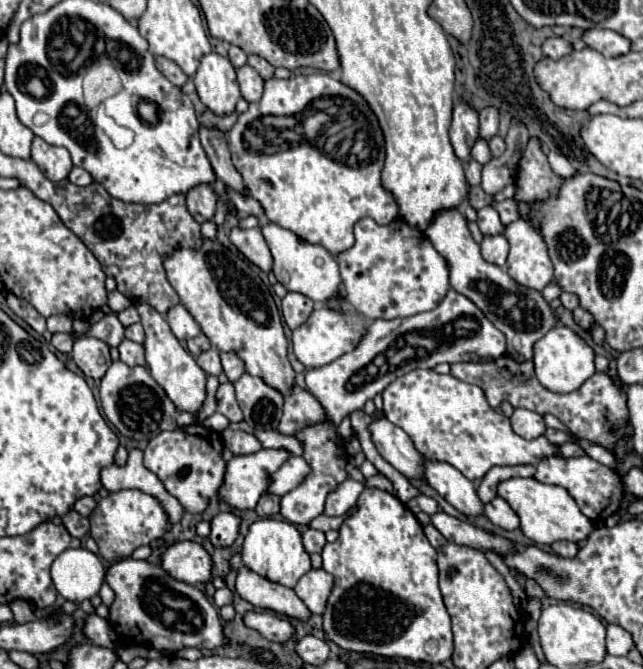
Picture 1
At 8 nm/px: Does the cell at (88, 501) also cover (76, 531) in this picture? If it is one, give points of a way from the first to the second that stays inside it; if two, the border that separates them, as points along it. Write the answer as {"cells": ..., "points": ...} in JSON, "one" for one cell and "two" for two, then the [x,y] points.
{"cells":"two","points":[[73,509],[75,510],[75,512],[78,512],[79,514],[88,517]]}

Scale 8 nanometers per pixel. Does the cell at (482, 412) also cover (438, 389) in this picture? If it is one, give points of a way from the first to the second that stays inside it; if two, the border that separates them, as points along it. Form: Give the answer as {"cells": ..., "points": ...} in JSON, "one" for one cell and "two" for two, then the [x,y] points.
{"cells":"one","points":[[461,405]]}

